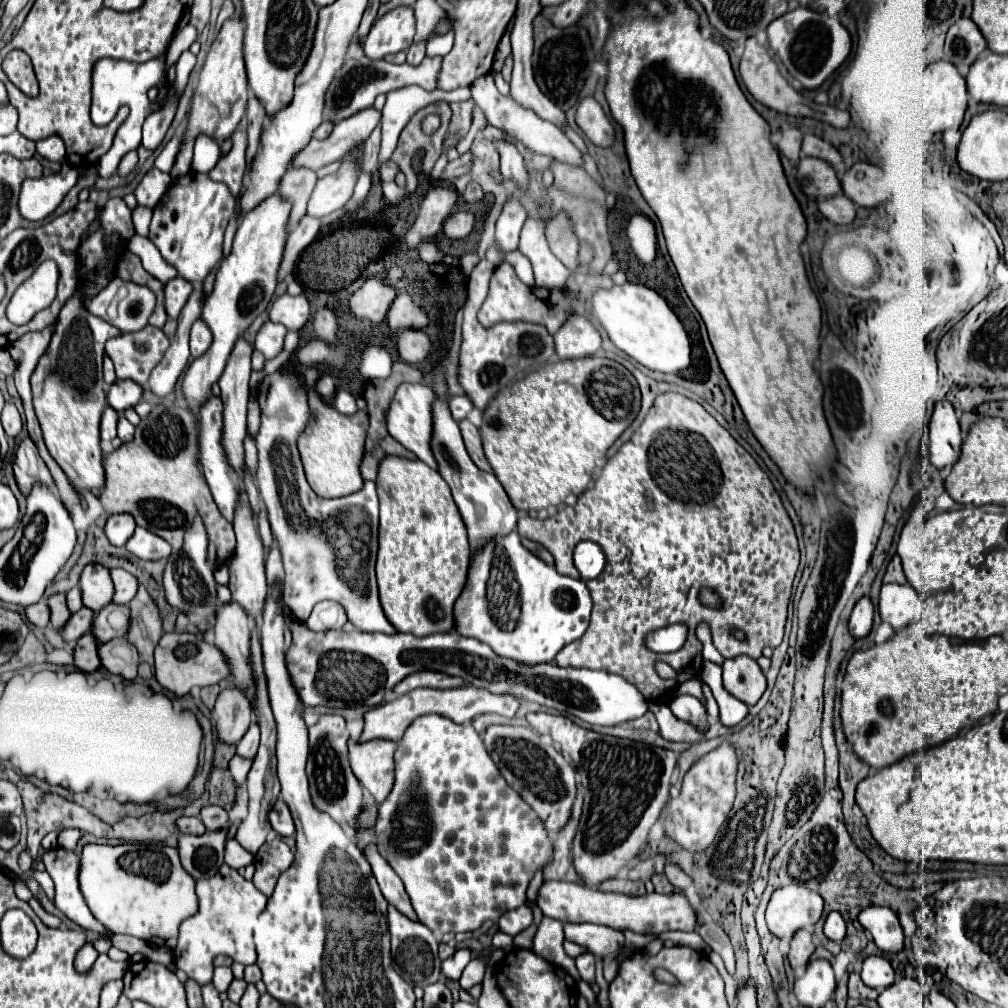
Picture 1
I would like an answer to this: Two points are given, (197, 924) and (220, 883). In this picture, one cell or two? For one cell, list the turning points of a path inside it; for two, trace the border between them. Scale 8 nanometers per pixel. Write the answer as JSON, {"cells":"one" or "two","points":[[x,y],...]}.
{"cells":"one","points":[[215,910],[215,894]]}

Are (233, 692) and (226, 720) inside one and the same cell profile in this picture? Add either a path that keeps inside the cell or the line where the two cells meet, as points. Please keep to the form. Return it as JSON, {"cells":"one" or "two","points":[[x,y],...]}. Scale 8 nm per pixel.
{"cells":"one","points":[[230,707]]}

